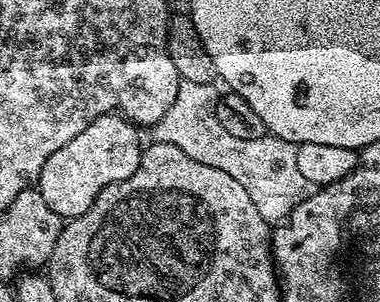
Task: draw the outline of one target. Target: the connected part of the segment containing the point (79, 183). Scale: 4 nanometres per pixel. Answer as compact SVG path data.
M111 114L96 118L92 126L80 130L68 146L60 146L48 162L44 162L44 170L40 170L36 187L39 194L63 218L73 218L84 214L92 202L104 190L104 186L112 186L132 174L136 174L136 166L140 166L144 140L138 137L139 129L120 115Z

